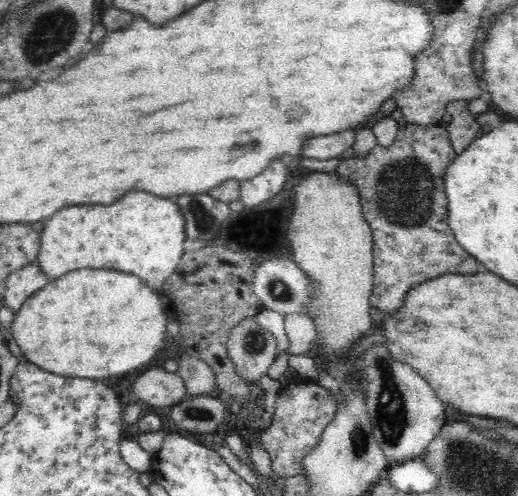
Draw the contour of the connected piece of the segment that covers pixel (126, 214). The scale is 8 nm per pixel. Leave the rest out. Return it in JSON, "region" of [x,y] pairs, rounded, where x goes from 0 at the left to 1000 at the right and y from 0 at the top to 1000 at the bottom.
{"region":[[[253,385],[218,413],[125,417],[85,450],[69,524],[102,569],[149,542],[226,542],[257,550],[305,589],[349,528],[359,484],[357,442],[338,409],[276,385]]]}

